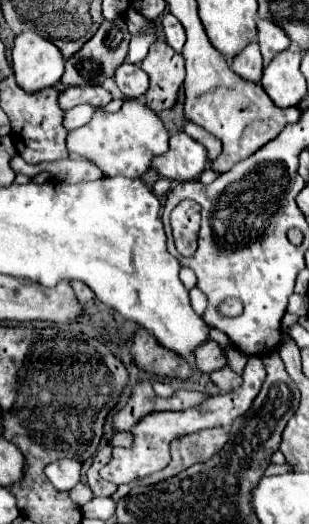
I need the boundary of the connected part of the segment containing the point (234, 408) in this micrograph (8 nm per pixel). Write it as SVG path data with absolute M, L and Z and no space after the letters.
M249 356L247 368L243 372L243 384L227 394L221 396L213 396L209 398L209 402L203 402L197 408L189 408L183 412L153 412L147 414L137 426L133 426L133 434L135 434L135 444L131 448L125 450L113 450L113 458L111 462L101 470L101 476L113 484L129 484L133 480L145 478L153 472L163 470L169 462L171 462L171 452L169 452L169 444L175 438L199 432L203 428L231 428L233 420L243 416L249 406L253 404L255 396L261 390L261 384L265 380L265 368L261 366L261 358L259 356Z

